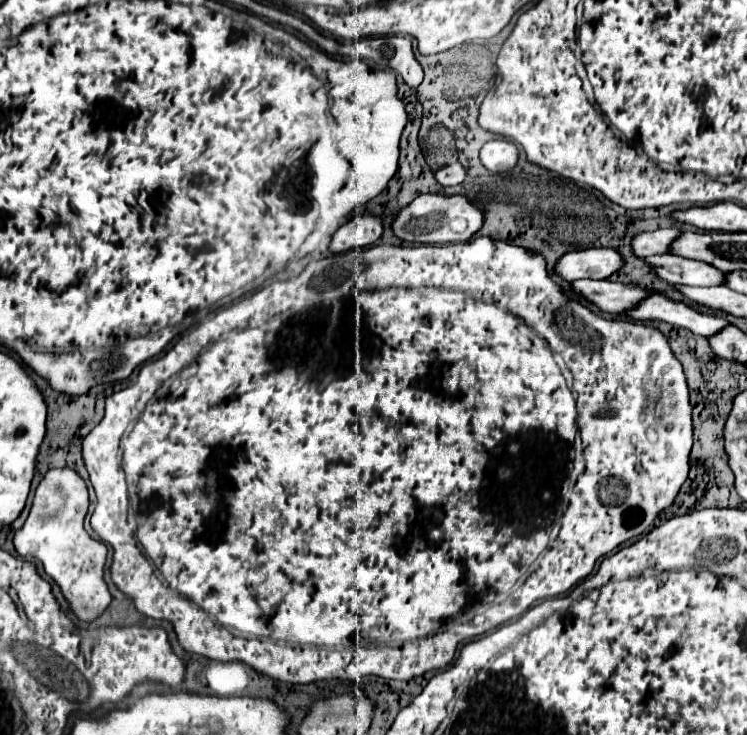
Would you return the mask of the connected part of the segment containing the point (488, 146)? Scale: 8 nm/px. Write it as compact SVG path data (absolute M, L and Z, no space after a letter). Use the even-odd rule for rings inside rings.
M507 139L487 141L481 149L481 163L493 173L503 173L513 169L517 159L519 159L519 151Z

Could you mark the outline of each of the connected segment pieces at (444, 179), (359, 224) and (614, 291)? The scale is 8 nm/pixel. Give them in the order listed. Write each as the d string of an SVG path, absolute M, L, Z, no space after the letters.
M451 163L447 167L441 167L437 173L435 173L435 179L443 185L443 187L453 187L453 185L459 185L463 183L465 179L465 169L461 163Z
M355 214L345 225L337 229L335 237L329 243L329 251L345 253L349 249L369 247L381 237L381 233L383 233L383 225L377 217L361 217Z
M577 279L571 281L573 293L581 295L587 303L593 303L603 313L621 313L635 307L639 299L649 297L651 293L635 285L619 285L613 281L599 279Z

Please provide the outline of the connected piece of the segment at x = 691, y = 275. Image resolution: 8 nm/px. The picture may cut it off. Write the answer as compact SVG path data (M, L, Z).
M651 255L643 259L657 277L665 279L667 283L683 283L683 285L723 285L723 273L709 263L691 261L677 255Z

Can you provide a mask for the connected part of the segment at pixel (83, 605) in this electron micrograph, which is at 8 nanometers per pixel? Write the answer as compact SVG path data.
M55 467L45 473L35 493L29 517L15 533L15 549L21 557L29 557L43 565L45 573L61 587L81 621L93 621L111 603L111 593L103 579L107 547L91 539L83 529L83 519L89 509L87 485L73 467Z

